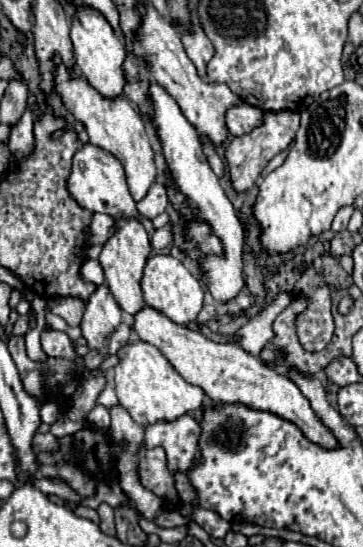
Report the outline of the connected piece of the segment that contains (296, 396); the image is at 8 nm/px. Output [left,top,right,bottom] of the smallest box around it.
[133,306,339,450]

